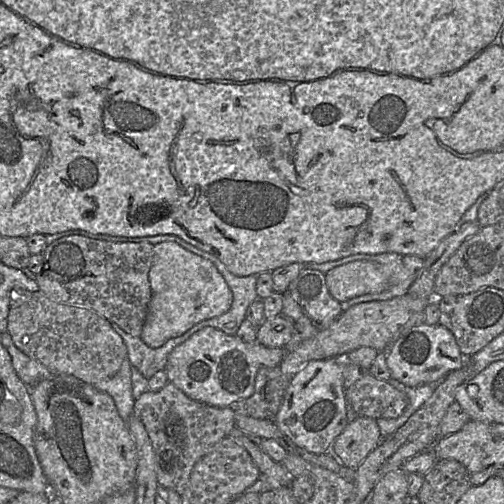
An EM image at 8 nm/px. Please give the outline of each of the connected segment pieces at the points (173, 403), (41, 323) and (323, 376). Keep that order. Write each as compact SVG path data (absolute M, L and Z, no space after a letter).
M172 382L160 391L147 390L135 399L133 415L139 418L151 440L160 489L173 489L182 495L195 464L236 426L231 407L215 407L189 398Z
M40 290L34 292L28 302L18 307L10 307L7 332L18 349L42 363L52 373L72 375L92 385L113 377L127 357L127 346L110 321L91 309L55 302Z
M360 347L343 359L328 358L306 363L290 379L281 407L274 418L278 428L297 446L313 454L330 453L335 439L350 423L343 385L345 364L356 364L368 370L378 353L373 348Z

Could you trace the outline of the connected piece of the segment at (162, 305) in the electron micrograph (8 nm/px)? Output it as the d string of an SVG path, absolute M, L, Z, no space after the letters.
M174 241L153 246L149 281L151 299L140 337L151 348L159 348L199 322L224 314L233 301L232 292L215 265Z

